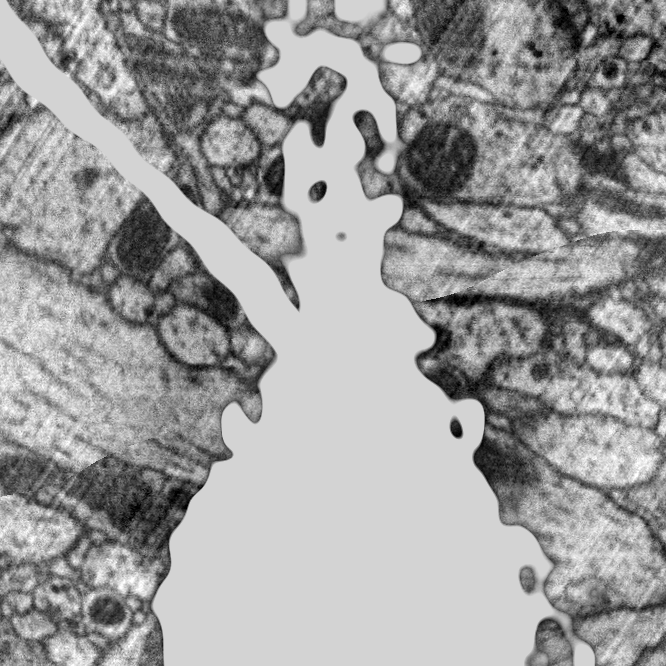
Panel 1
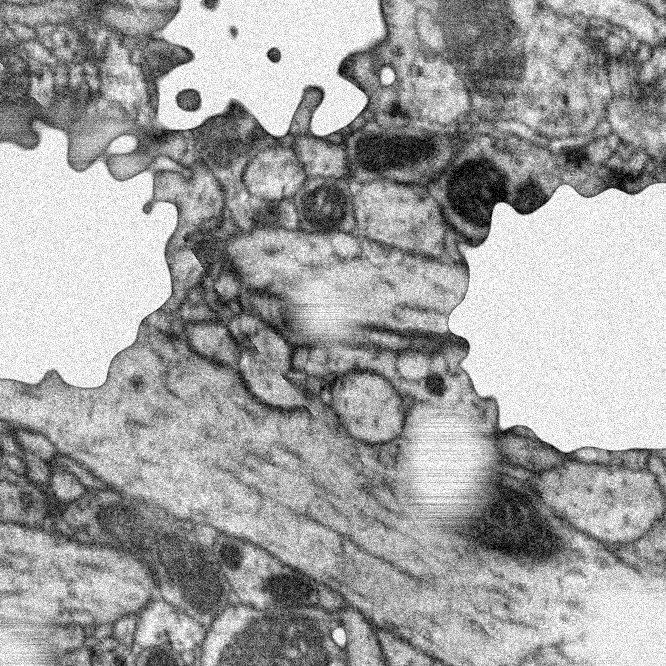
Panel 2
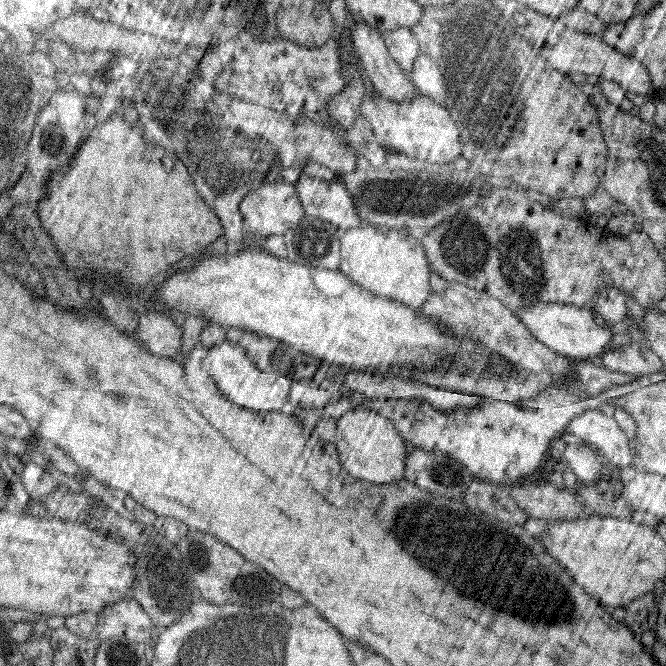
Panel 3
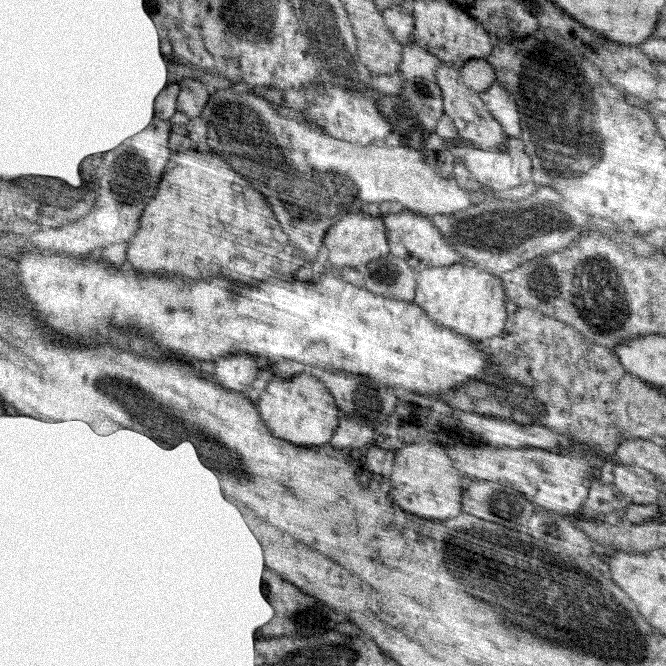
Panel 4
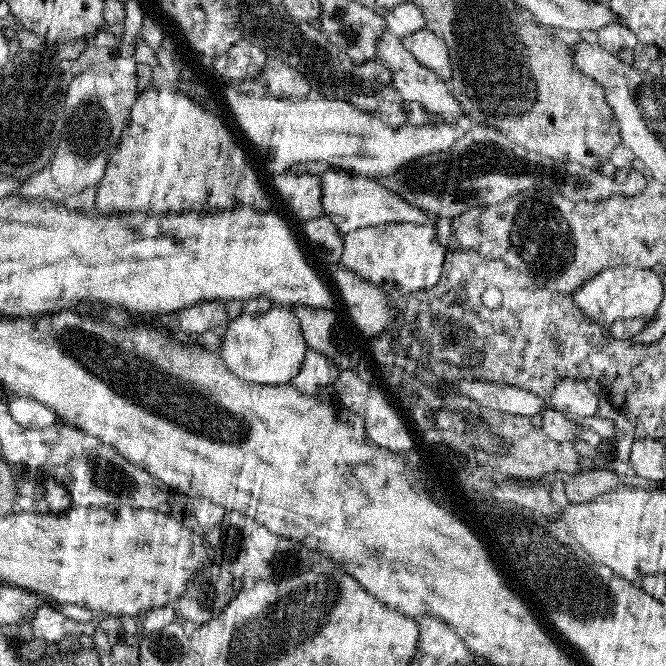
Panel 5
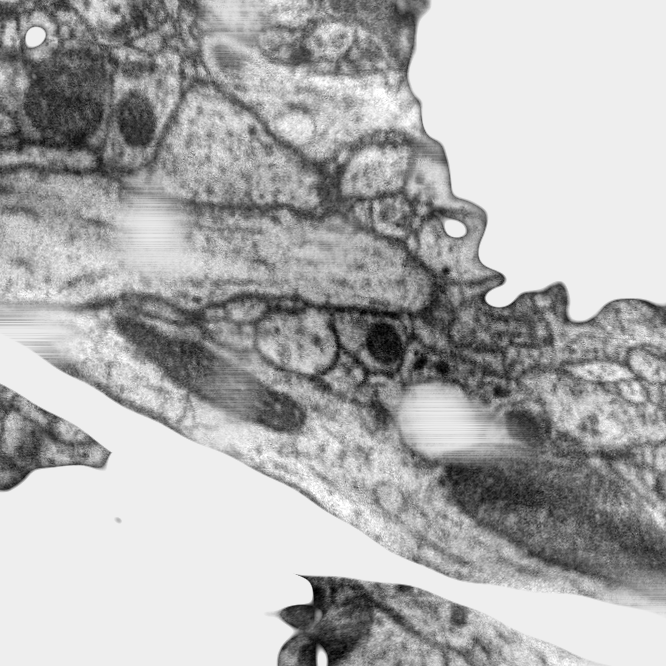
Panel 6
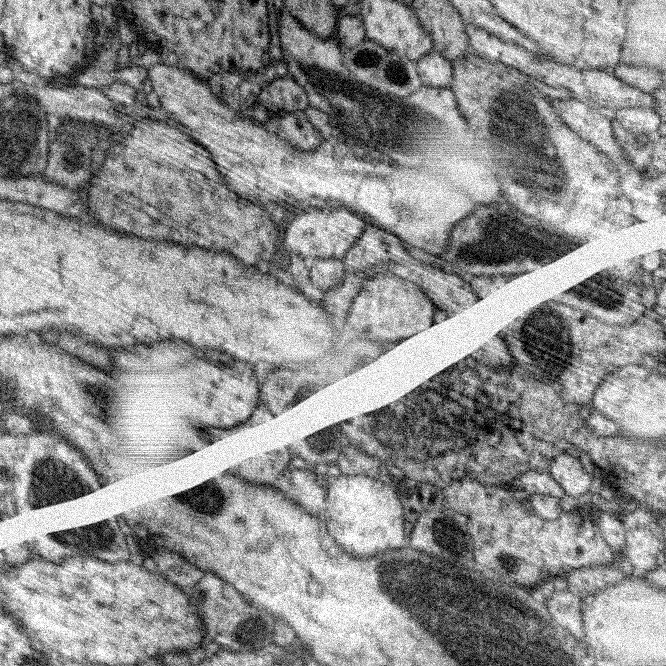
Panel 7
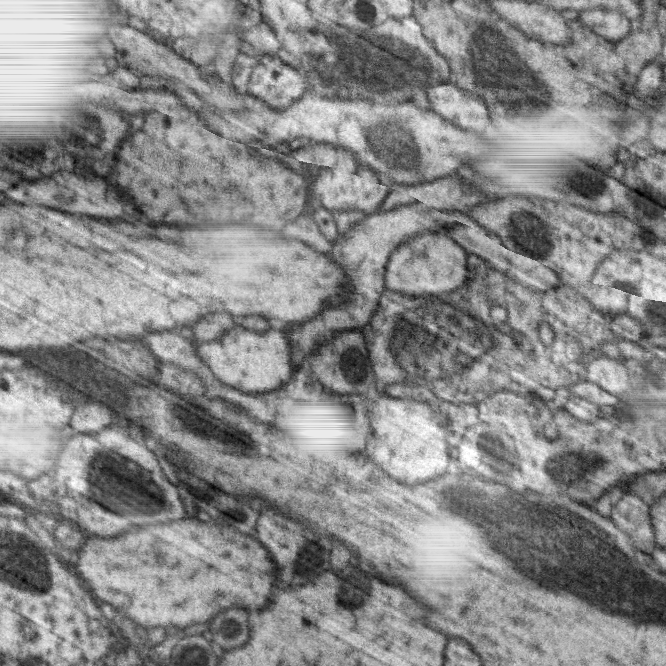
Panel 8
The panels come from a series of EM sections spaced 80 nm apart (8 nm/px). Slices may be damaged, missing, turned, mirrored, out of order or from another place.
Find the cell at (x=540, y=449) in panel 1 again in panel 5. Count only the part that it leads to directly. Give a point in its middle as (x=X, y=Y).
(x=636, y=532)

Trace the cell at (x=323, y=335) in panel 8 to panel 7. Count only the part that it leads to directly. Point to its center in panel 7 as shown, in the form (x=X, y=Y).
(x=339, y=300)

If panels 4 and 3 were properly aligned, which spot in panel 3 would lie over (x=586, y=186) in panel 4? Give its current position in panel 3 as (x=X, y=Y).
(x=511, y=157)

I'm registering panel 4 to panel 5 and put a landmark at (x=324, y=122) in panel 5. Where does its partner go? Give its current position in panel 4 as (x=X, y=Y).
(x=397, y=167)

